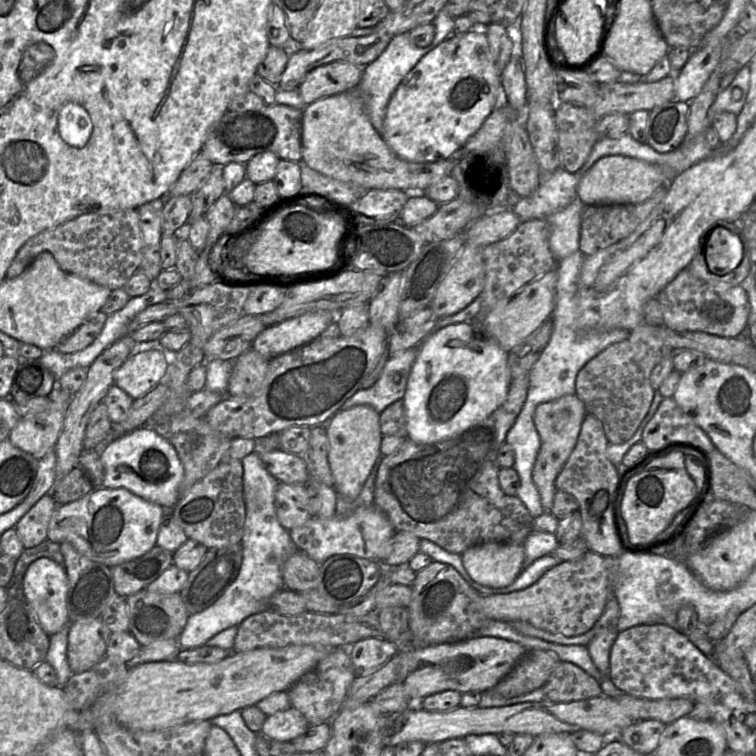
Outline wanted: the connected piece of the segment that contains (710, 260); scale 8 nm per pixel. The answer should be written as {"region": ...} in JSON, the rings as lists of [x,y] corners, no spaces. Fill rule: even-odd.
{"region":[[[718,225],[706,237],[705,259],[710,272],[718,276],[732,272],[742,260],[740,236]]]}

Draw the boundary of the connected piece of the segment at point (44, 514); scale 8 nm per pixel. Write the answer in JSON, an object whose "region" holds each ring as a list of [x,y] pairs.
{"region":[[[52,493],[44,495],[16,524],[16,531],[26,549],[48,539],[48,526],[58,504]]]}

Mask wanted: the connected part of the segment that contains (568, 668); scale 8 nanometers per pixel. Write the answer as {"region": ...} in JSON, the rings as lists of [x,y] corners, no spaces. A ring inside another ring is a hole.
{"region":[[[561,661],[541,687],[544,701],[569,703],[602,695],[600,684],[580,667]]]}

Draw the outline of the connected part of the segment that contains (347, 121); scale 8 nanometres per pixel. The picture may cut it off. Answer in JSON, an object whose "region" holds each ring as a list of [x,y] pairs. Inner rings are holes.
{"region":[[[356,87],[306,105],[301,126],[302,161],[311,169],[336,180],[371,189],[426,190],[431,184],[451,176],[453,159],[431,163],[399,158],[373,127],[364,100]]]}

